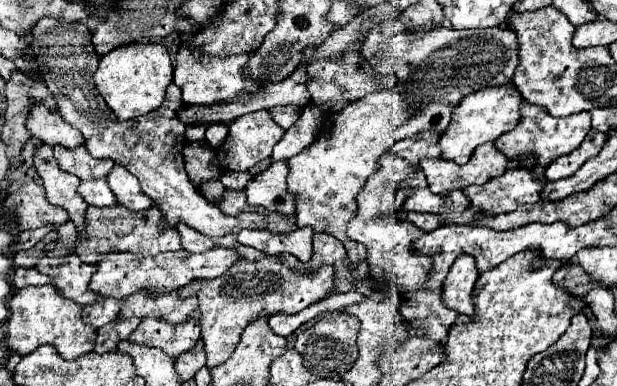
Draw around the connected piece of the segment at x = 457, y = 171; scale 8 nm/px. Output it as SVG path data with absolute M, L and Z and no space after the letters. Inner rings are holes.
M482 144L474 150L466 164L456 164L446 158L422 158L420 168L426 174L428 188L434 194L442 194L450 188L466 188L470 184L484 184L504 174L508 158L498 152L494 144Z

